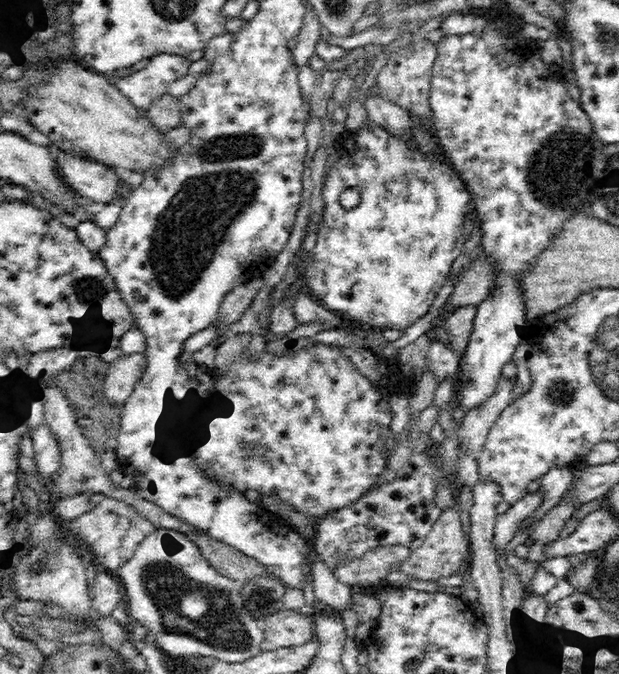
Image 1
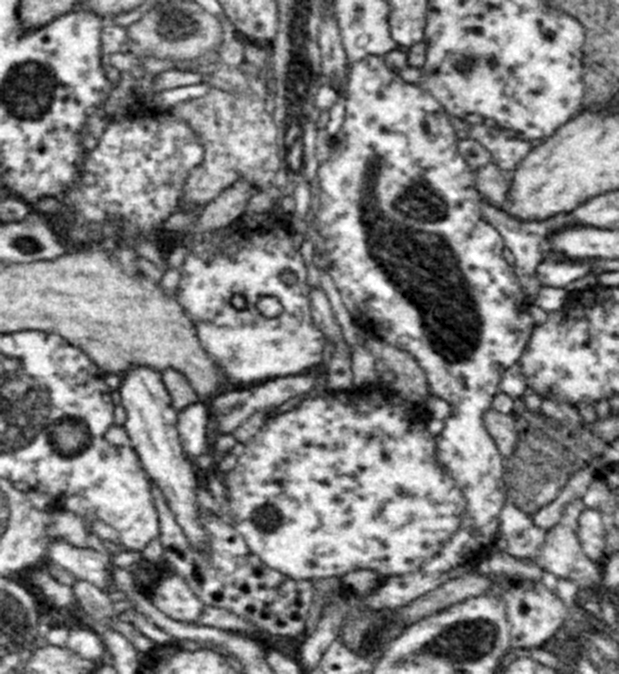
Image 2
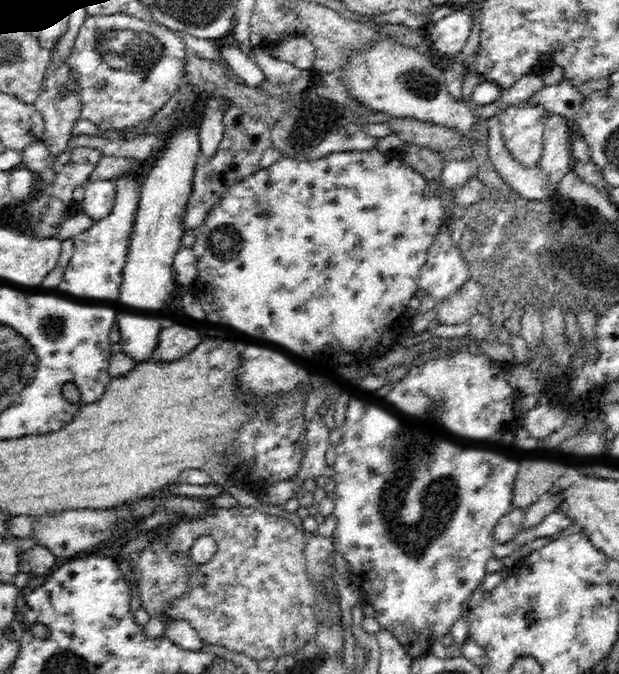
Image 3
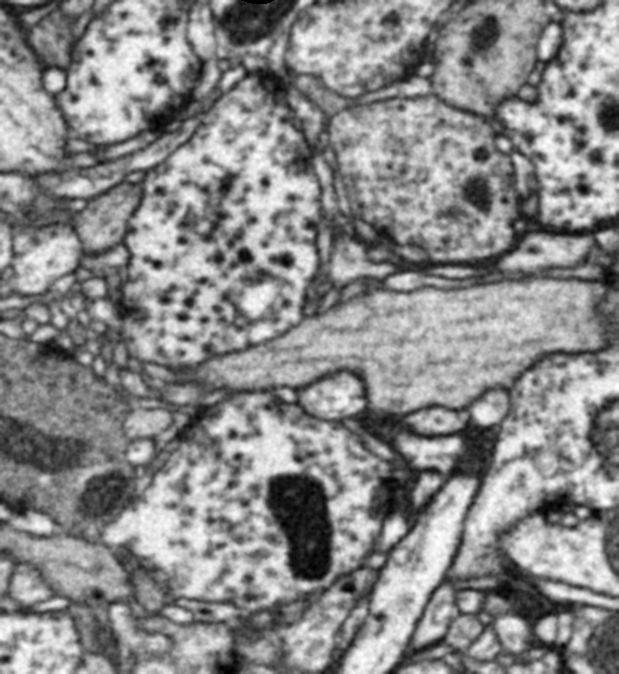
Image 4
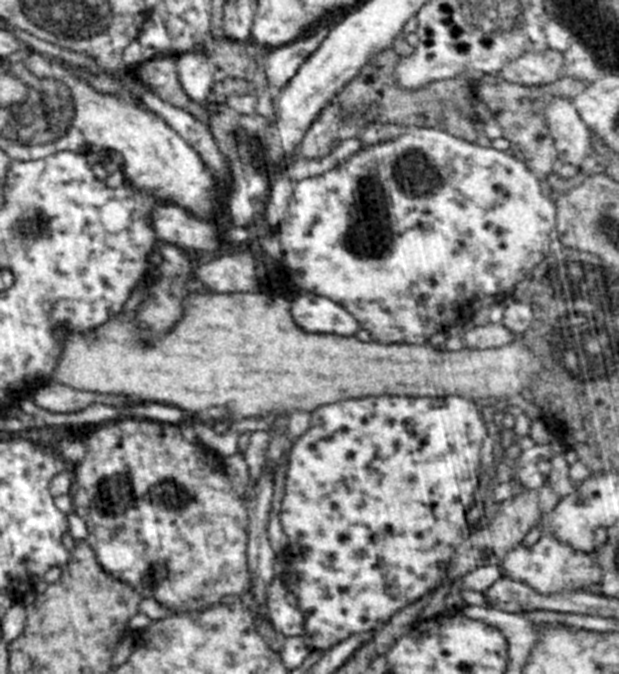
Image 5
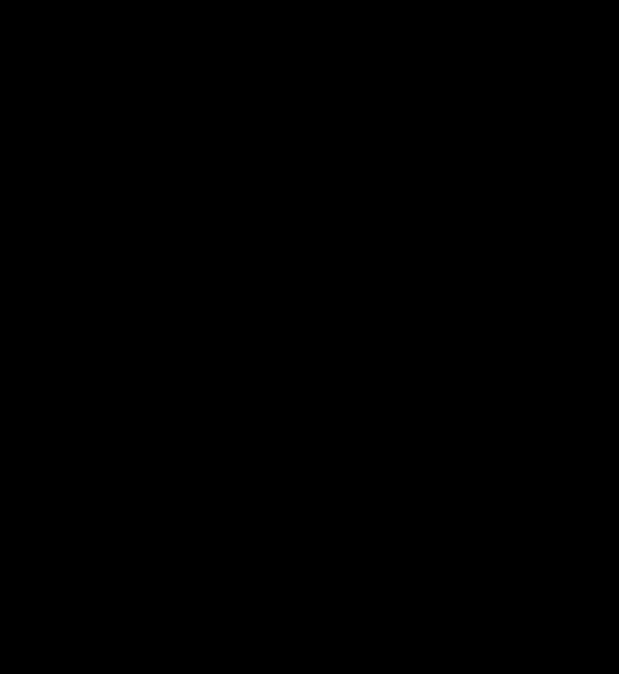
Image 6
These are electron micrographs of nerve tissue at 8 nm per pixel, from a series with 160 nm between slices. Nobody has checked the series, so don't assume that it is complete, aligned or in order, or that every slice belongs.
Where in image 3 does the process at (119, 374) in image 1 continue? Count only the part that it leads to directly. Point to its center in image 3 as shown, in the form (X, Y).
(460, 305)

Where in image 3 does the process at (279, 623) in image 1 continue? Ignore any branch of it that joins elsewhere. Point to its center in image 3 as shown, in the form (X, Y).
(298, 50)

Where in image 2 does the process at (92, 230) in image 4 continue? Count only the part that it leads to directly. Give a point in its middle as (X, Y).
(493, 184)

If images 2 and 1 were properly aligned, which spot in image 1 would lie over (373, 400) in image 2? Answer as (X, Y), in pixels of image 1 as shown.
(259, 339)

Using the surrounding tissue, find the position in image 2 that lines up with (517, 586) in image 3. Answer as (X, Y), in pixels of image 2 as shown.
(481, 96)

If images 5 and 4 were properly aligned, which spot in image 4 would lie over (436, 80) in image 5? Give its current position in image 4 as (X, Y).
(267, 662)

